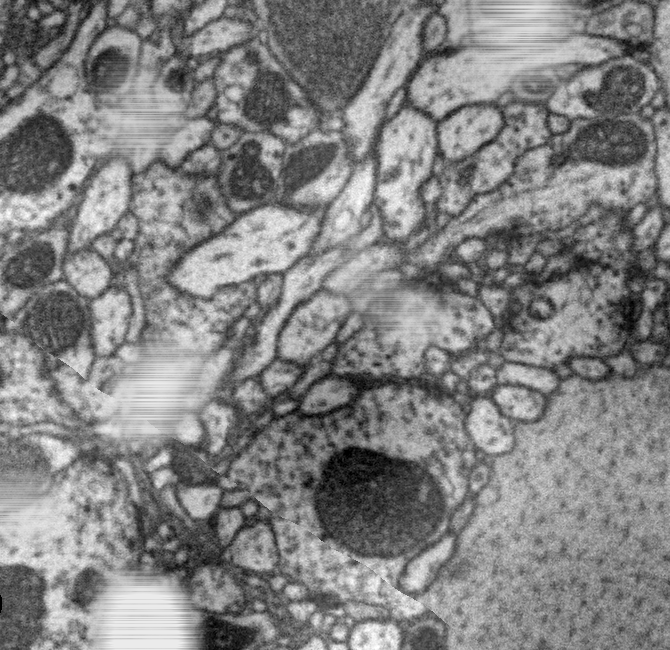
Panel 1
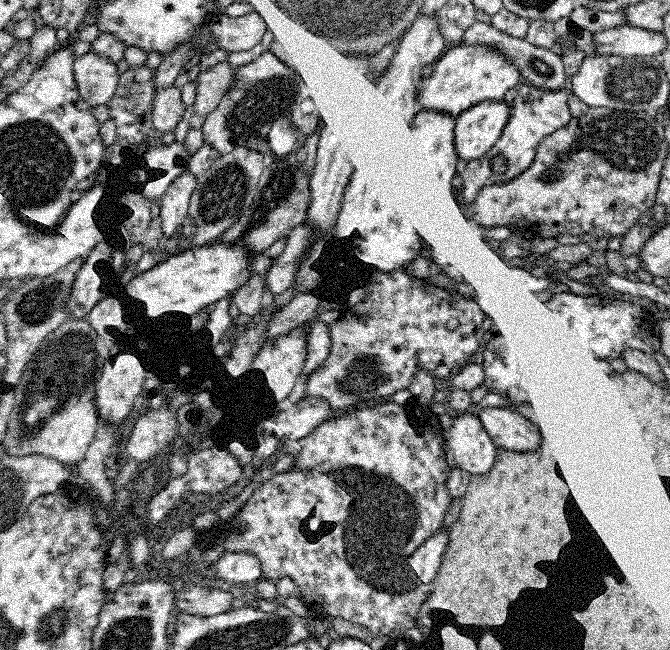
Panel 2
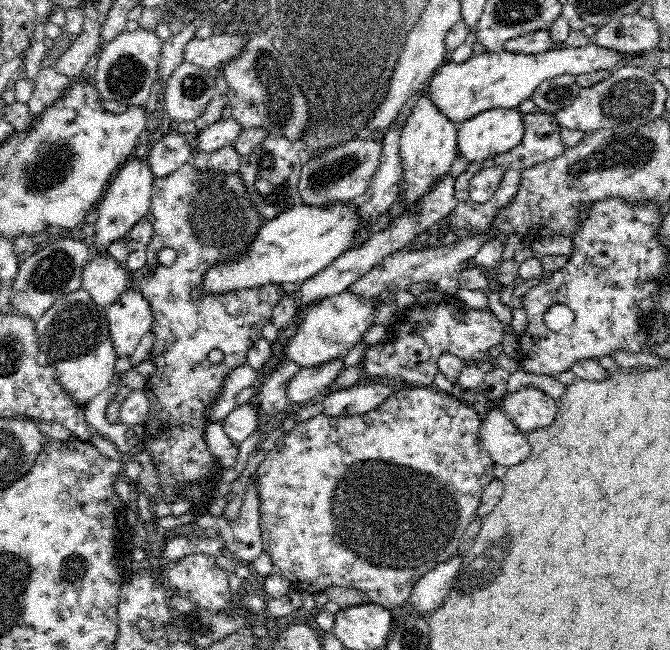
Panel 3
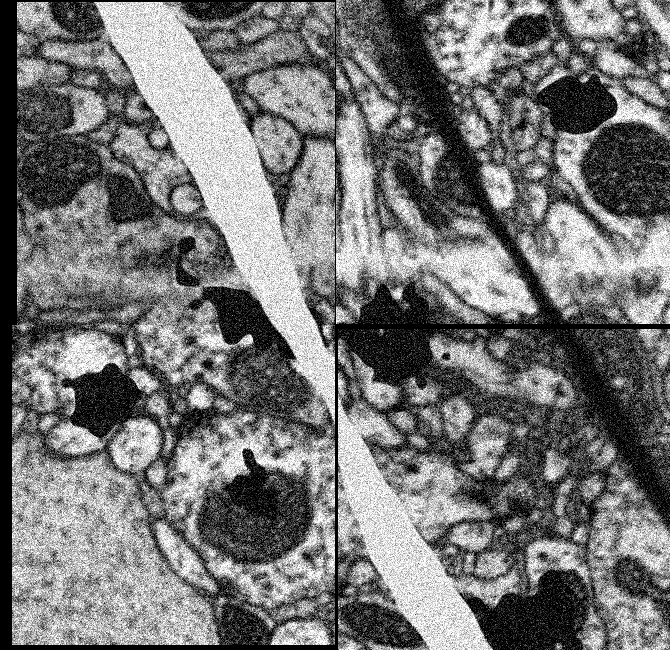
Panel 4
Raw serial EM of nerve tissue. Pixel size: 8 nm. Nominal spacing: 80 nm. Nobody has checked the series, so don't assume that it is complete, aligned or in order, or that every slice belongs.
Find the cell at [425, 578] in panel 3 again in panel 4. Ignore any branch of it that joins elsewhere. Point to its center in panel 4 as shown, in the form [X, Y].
[183, 561]

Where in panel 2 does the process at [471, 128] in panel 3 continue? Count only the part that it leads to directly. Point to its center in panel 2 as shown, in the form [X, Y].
[474, 134]

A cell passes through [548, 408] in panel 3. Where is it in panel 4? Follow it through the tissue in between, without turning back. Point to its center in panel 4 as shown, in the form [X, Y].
[83, 436]

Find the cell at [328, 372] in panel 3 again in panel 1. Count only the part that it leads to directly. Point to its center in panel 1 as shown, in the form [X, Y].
[279, 377]

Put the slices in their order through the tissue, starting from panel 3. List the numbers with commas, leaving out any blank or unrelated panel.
3, 1, 2, 4

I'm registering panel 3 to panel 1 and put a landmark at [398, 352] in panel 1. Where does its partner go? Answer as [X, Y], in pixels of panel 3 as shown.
[415, 363]

